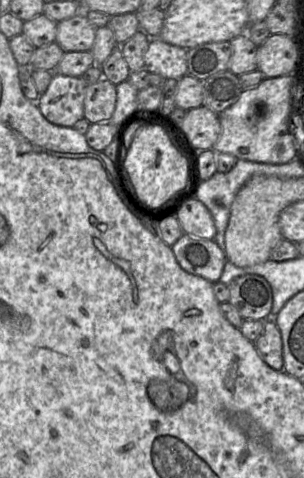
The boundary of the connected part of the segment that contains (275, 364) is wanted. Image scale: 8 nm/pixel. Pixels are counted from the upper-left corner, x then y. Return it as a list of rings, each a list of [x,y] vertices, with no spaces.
[[[273,319],[265,320],[264,330],[254,344],[260,357],[269,367],[283,371],[282,337]]]

